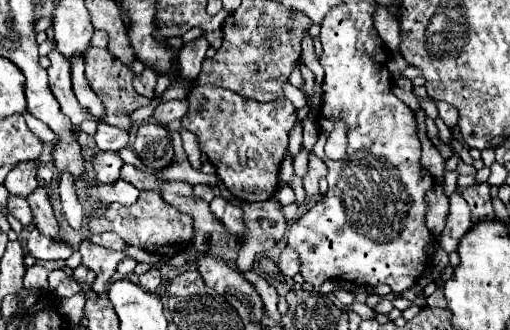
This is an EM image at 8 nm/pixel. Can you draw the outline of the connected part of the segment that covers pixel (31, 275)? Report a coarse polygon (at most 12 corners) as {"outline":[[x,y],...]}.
{"outline":[[37,260],[27,267],[24,288],[45,294],[47,274],[62,269],[64,260]]}

